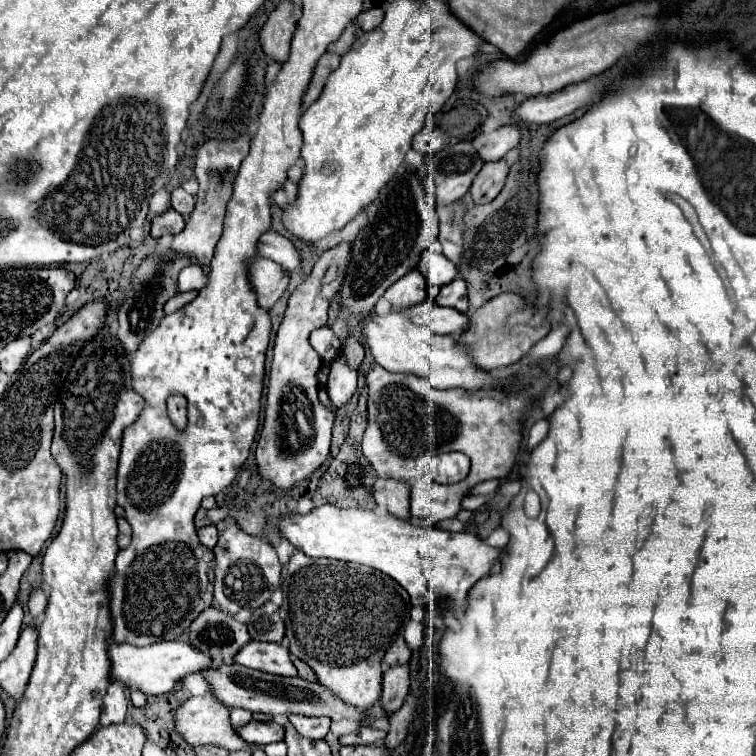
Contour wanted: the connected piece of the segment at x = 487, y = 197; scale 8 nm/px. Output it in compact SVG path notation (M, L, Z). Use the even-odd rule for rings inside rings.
M494 161L494 163L484 163L480 175L474 179L470 187L470 195L474 203L490 203L504 187L508 175L508 165L506 161Z

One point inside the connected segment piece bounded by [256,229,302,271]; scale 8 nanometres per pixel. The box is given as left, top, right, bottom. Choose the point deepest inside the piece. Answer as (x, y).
(272, 245)

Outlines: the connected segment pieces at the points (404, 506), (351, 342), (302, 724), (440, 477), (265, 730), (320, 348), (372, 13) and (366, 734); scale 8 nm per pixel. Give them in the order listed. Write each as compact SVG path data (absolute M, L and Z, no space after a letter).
M378 477L374 481L374 489L372 489L374 501L376 505L382 505L388 509L390 515L398 517L398 519L410 519L410 503L408 503L408 487L402 481L394 481L394 479L382 479Z
M358 337L346 339L346 343L344 343L344 347L342 347L342 355L346 357L348 367L352 367L352 369L358 369L358 367L360 367L360 363L362 363L362 359L364 359L364 347L362 347L362 343L358 341Z
M290 715L290 723L302 737L308 739L324 739L330 729L330 719L326 717L306 717L306 715Z
M442 453L436 459L432 477L436 483L458 483L466 479L470 471L470 459L464 453Z
M250 721L246 727L238 727L236 731L250 745L268 745L284 739L284 729L276 721Z
M320 327L310 333L310 345L316 349L316 353L322 357L322 361L332 361L340 351L340 341L334 337L330 327Z
M372 7L368 11L362 11L356 19L354 19L354 25L360 27L362 31L372 31L376 29L384 19L384 11L380 7Z
M360 727L354 733L342 735L340 745L374 745L386 737L386 731L378 731L374 727Z

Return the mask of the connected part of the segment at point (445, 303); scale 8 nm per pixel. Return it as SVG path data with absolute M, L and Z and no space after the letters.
M456 279L454 283L448 283L440 289L438 297L434 299L442 307L452 307L456 311L468 311L468 297L466 297L466 283L462 279Z

